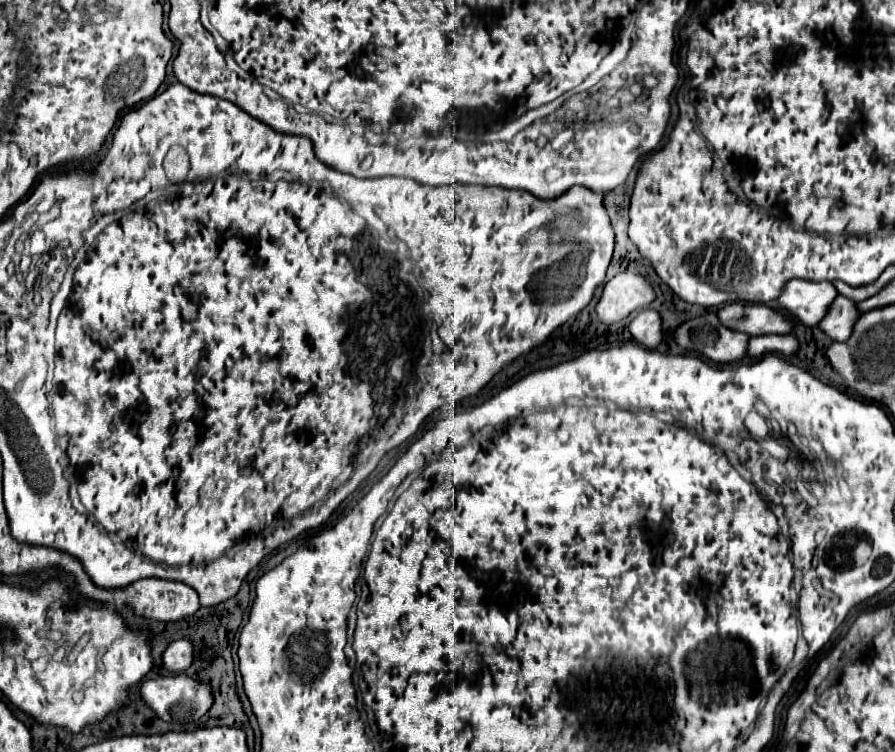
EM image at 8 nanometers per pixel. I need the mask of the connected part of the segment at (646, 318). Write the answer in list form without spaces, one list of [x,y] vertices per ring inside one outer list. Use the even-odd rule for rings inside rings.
[[[643,309],[635,315],[635,319],[629,323],[631,335],[645,345],[647,349],[655,349],[663,341],[663,325],[661,317],[653,309]]]

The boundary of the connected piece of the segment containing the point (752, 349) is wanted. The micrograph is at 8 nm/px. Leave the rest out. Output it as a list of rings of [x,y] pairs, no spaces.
[[[761,335],[749,343],[749,357],[763,357],[767,353],[793,355],[799,351],[799,339],[795,335]]]

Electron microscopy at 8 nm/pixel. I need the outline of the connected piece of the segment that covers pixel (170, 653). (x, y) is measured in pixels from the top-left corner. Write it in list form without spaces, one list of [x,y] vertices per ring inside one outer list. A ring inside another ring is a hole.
[[[179,639],[179,641],[173,641],[167,651],[163,653],[163,665],[169,669],[169,671],[175,671],[175,673],[181,673],[185,671],[191,663],[193,663],[193,643],[189,639]]]

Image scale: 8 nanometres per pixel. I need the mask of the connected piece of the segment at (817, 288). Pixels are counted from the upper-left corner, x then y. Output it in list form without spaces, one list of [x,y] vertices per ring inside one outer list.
[[[789,281],[789,285],[785,285],[785,293],[781,293],[777,301],[799,323],[815,327],[823,321],[829,305],[835,301],[837,295],[837,289],[825,281]]]

